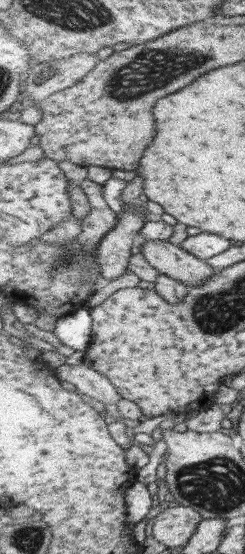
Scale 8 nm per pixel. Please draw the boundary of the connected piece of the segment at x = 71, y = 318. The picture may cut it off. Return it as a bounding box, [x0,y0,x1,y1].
[54,306,94,351]

